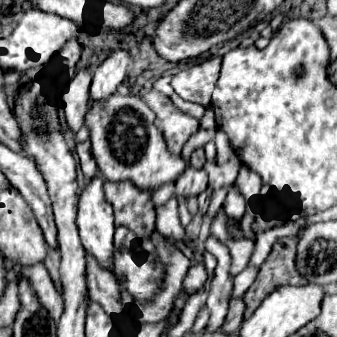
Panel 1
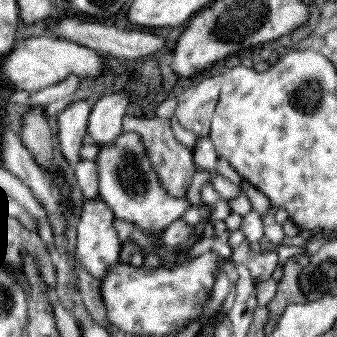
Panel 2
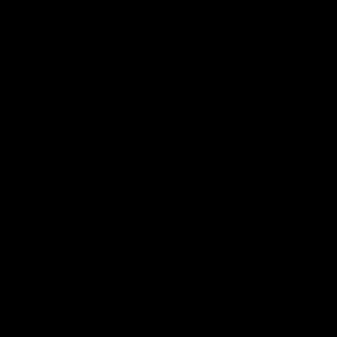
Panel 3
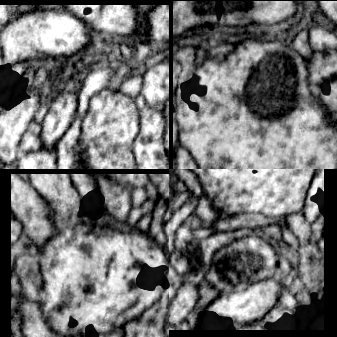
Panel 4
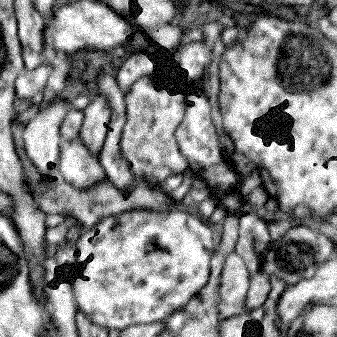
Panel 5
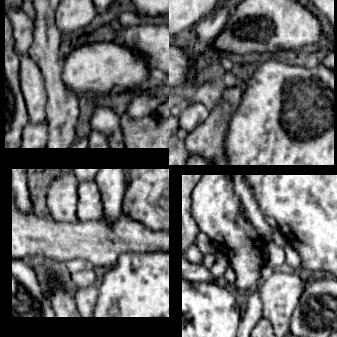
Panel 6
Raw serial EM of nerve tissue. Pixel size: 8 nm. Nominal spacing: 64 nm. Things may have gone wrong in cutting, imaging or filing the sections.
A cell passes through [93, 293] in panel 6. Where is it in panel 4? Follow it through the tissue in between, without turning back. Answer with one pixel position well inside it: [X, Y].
[27, 269]

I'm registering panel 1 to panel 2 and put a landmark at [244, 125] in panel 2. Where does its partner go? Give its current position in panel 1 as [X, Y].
[243, 100]

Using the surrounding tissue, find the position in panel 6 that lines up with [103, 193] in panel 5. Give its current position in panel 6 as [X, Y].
[122, 236]

